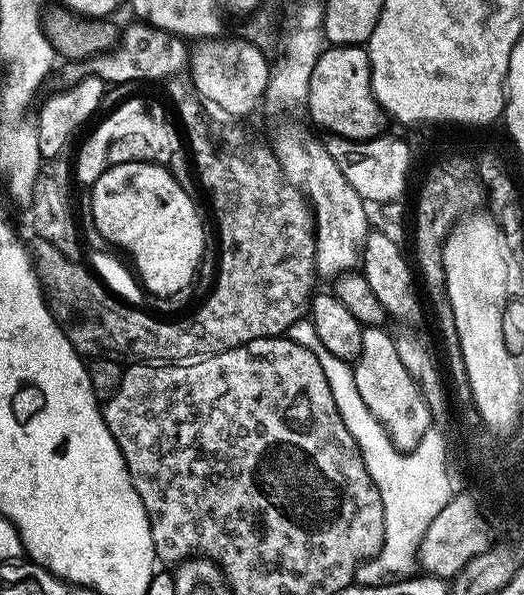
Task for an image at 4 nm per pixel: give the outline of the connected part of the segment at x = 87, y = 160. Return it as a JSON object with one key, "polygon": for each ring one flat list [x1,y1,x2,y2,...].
{"polygon":[[129,98,122,106,117,106,93,131,89,139,77,150,77,162,75,158,75,182,85,188,92,188,95,180,103,176,111,167,128,162,155,162,158,166,168,167,171,156,175,150,182,148,183,138,178,127,173,127,171,119,165,115,165,110,157,102,148,102,145,98]]}

